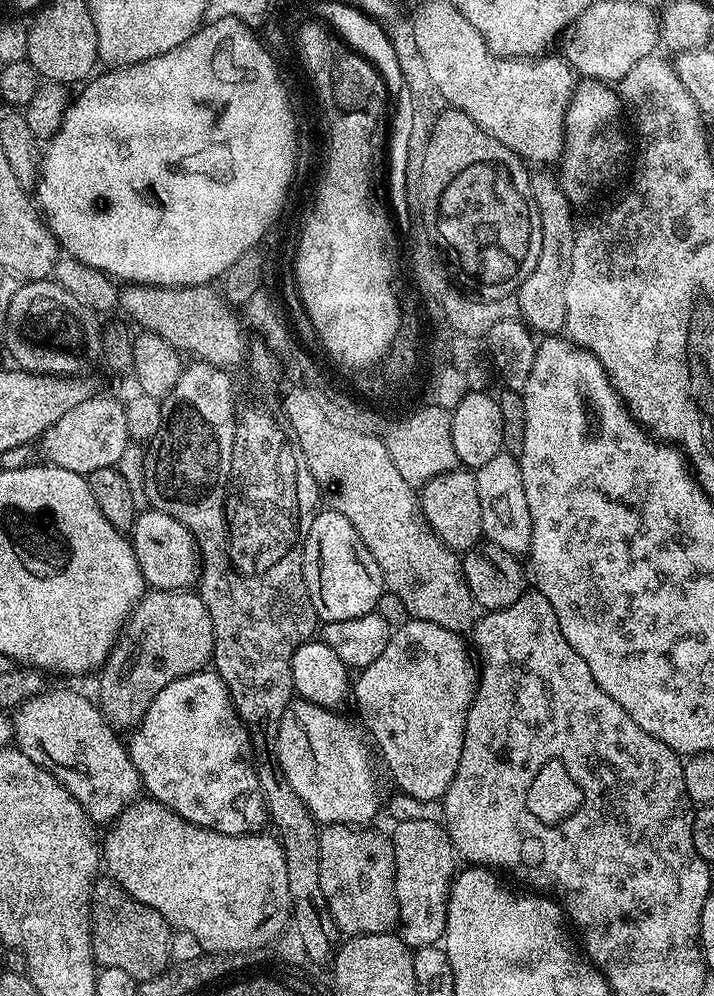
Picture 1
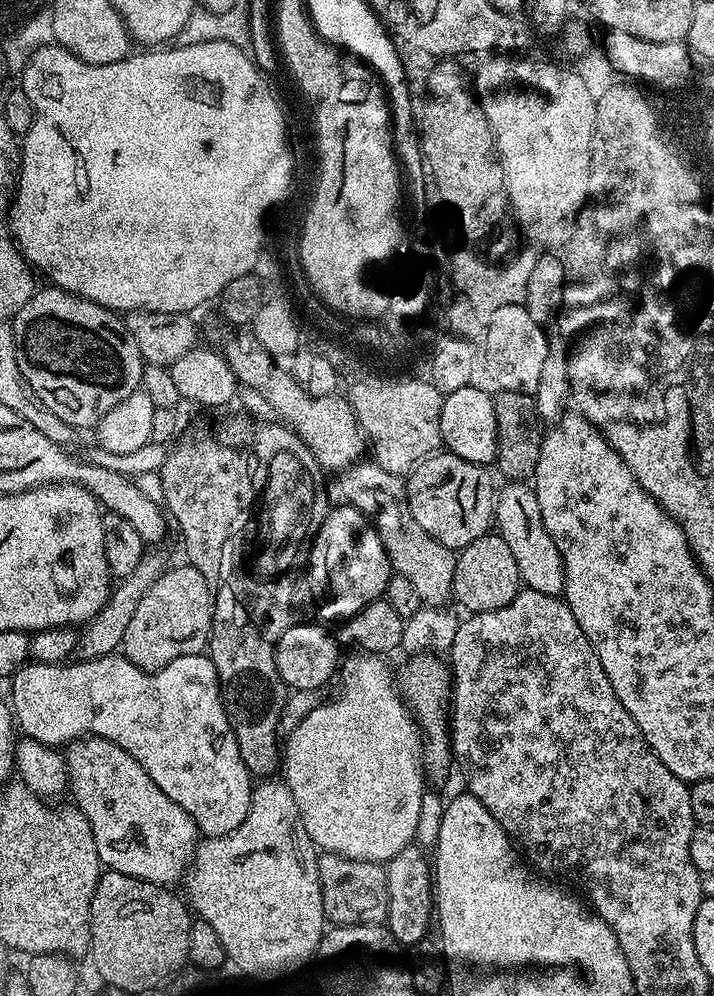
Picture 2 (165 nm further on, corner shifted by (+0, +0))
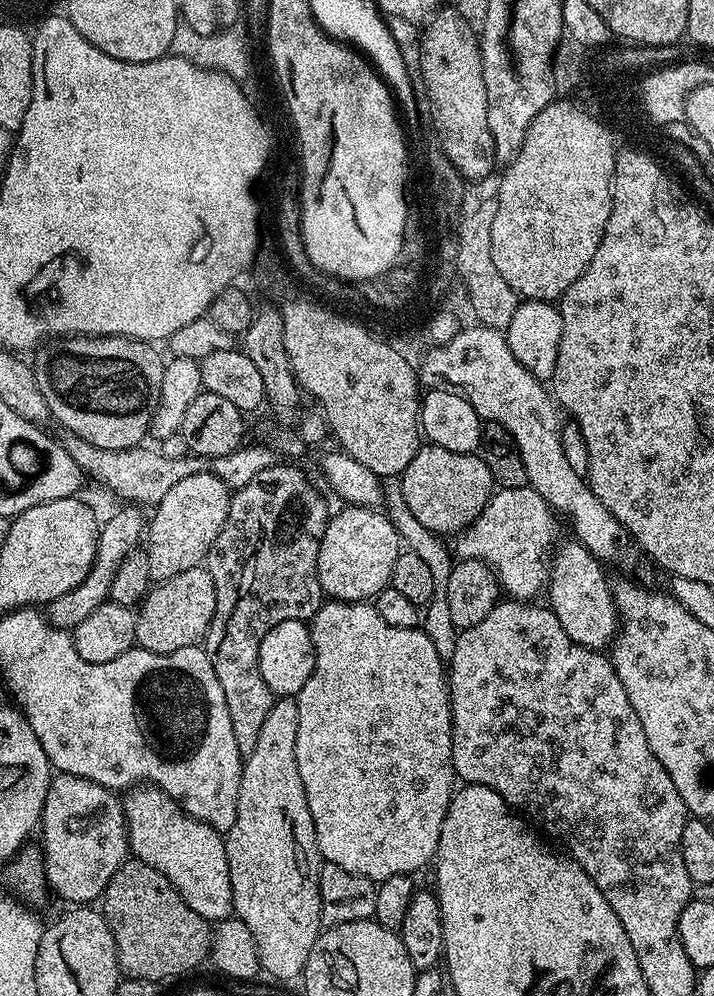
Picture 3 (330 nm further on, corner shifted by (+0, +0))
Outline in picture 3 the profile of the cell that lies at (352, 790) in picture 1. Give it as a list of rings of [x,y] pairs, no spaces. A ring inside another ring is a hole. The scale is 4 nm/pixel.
[[[333,600],[321,603],[320,609],[317,610],[315,616],[310,621],[312,630],[312,641],[314,642],[314,650],[316,651],[316,661],[314,662],[314,674],[310,674],[310,682],[306,682],[306,686],[302,686],[299,696],[295,697],[298,706],[298,742],[296,743],[296,757],[298,758],[298,774],[302,774],[302,786],[306,790],[306,802],[310,806],[310,818],[314,822],[314,834],[318,842],[318,850],[321,857],[327,863],[334,866],[342,866],[342,870],[350,870],[350,874],[358,874],[370,878],[373,882],[379,882],[390,878],[391,876],[406,876],[416,874],[419,868],[424,868],[433,863],[438,850],[438,838],[442,834],[442,822],[446,818],[446,810],[452,801],[452,793],[454,791],[454,769],[452,766],[452,697],[448,691],[448,673],[446,664],[441,659],[438,650],[435,648],[434,642],[428,637],[427,633],[420,628],[403,628],[402,626],[390,626],[390,622],[385,622],[382,616],[378,614],[378,610],[368,602],[359,604],[351,604],[349,600]]]

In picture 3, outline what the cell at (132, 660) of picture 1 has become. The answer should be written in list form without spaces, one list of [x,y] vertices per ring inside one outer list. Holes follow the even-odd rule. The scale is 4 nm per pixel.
[[[207,567],[182,570],[174,578],[159,581],[144,597],[136,612],[136,643],[158,654],[197,647],[207,637],[215,609],[216,587]]]

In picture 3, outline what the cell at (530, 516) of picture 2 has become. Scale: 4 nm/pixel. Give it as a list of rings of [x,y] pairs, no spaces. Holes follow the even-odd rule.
[[[578,542],[571,543],[561,543],[555,553],[546,587],[546,604],[558,622],[562,622],[562,630],[566,630],[574,642],[587,648],[604,650],[611,645],[618,631],[613,585],[608,584],[604,577],[605,565]]]

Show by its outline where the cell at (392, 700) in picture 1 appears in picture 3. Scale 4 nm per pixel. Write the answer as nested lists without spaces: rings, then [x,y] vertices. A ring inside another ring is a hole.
[[[273,699],[270,714],[258,733],[258,746],[242,764],[242,787],[238,818],[224,836],[226,862],[230,866],[232,907],[235,915],[254,934],[260,966],[265,973],[280,980],[292,980],[303,973],[306,958],[322,931],[320,923],[320,866],[322,857],[314,834],[314,822],[310,818],[310,806],[306,802],[306,790],[302,786],[302,774],[298,774],[296,743],[298,742],[298,706],[295,699]]]

